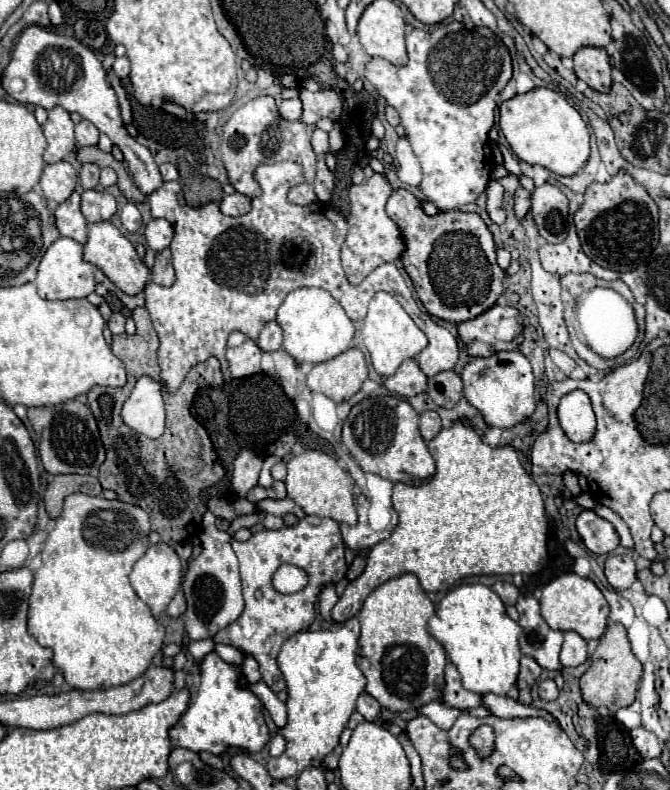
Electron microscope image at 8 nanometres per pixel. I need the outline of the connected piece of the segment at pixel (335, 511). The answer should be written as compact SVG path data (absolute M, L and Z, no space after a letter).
M305 450L287 462L287 470L287 494L305 514L333 518L335 522L345 522L349 526L357 524L357 508L353 500L355 482L335 458L319 450Z

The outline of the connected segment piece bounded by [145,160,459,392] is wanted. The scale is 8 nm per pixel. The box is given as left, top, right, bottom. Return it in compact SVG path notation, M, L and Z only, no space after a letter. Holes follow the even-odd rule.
M291 160L273 162L273 166L269 164L259 166L255 172L255 178L263 194L259 198L253 198L253 210L239 218L225 216L217 204L207 204L201 208L191 208L187 204L181 206L177 202L181 194L181 184L177 186L177 182L163 182L161 188L149 194L149 206L153 218L167 218L169 222L175 224L175 236L169 248L171 248L177 280L171 288L165 288L165 286L145 288L145 308L151 314L153 326L161 340L159 368L161 368L161 384L165 386L165 390L177 392L185 374L197 362L205 362L209 356L219 358L221 372L227 381L229 365L226 359L226 348L229 334L233 330L241 330L255 340L263 330L263 326L275 320L277 308L281 306L285 296L291 290L301 286L325 288L345 308L347 316L355 322L365 318L367 304L379 290L393 294L397 302L405 308L405 312L413 318L413 322L429 338L427 348L417 356L417 362L421 370L427 374L427 378L443 370L453 370L459 358L459 346L455 336L447 328L439 326L425 310L417 306L397 266L383 264L379 266L379 270L373 270L373 274L365 278L359 286L349 284L349 279L345 278L347 274L343 270L343 262L339 260L339 250L343 248L341 238L345 238L345 228L347 228L345 218L320 202L314 202L309 206L291 204L289 192L295 186L301 186L305 180L302 181L302 176L297 176L294 185L290 187L283 185L281 180L283 170L302 170L305 178L305 166L295 164ZM295 228L307 230L321 240L323 262L315 270L315 274L311 274L307 280L281 280L275 274L271 278L271 264L269 264L271 244L281 246L283 238L287 238L287 232Z

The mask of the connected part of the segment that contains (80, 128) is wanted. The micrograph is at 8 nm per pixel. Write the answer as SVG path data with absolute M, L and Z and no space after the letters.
M81 120L75 126L75 138L77 138L77 146L97 146L99 142L99 130L95 128L95 124Z

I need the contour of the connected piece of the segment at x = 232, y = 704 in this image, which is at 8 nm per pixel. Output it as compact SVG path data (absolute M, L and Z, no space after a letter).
M209 652L201 660L199 670L199 692L189 704L187 712L183 712L179 722L169 730L171 746L187 748L197 754L201 752L201 748L215 754L221 754L227 748L239 748L251 754L259 752L269 742L269 728L263 718L261 700L249 690L249 682L243 676L243 668L221 660L217 652Z

